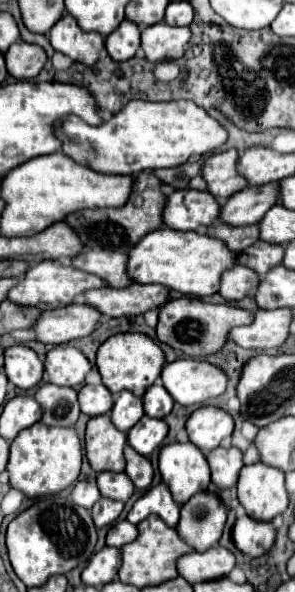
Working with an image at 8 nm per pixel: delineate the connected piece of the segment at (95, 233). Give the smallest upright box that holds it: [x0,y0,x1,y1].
[63,173,165,253]

